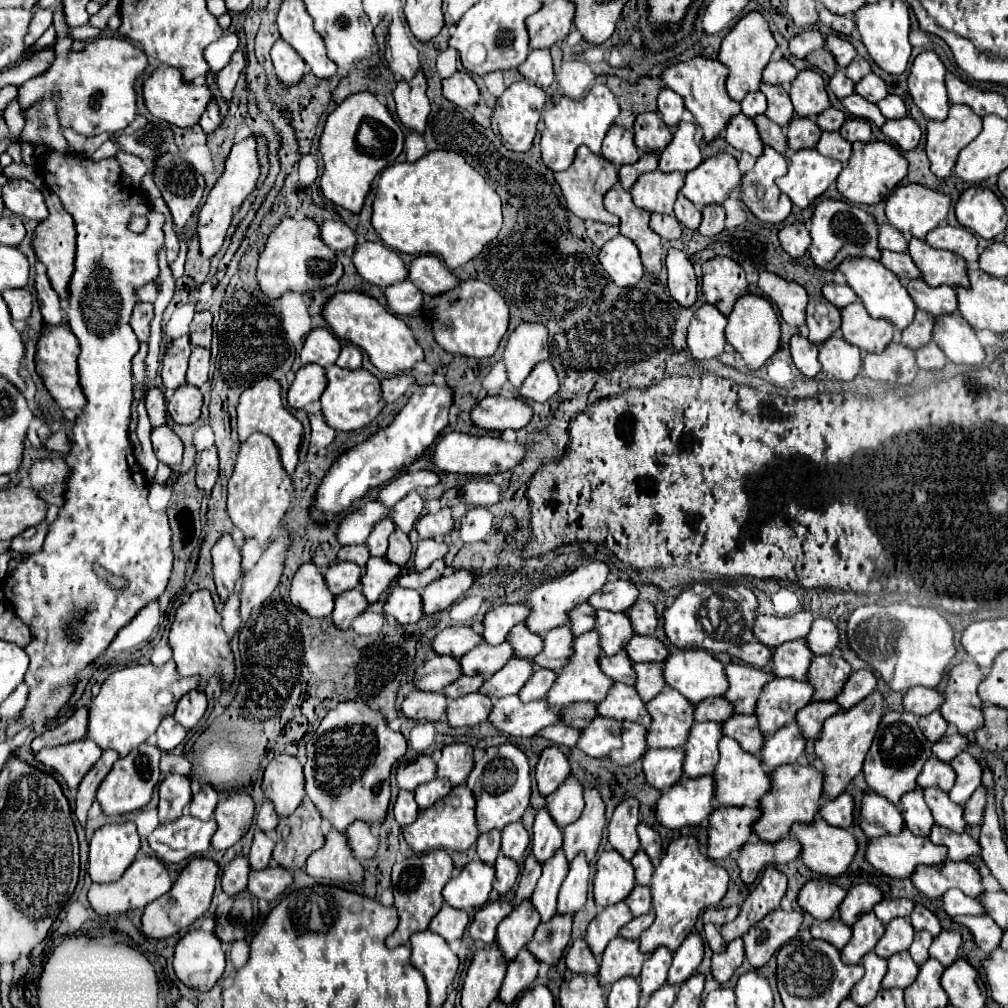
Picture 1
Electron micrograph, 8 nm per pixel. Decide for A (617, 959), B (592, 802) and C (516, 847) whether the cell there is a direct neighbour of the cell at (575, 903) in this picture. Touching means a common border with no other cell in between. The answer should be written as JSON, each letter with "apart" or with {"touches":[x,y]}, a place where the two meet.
{"A":"apart","B":{"touches":[584,858]},"C":"apart"}

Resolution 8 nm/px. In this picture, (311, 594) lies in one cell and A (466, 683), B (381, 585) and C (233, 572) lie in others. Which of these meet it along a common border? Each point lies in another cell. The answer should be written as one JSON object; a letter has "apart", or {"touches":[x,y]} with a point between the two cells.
{"A":"apart","B":"apart","C":"apart"}

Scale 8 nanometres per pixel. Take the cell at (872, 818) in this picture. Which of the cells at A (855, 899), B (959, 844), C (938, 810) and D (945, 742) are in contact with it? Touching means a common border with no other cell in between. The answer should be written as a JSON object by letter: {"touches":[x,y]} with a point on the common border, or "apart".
{"A":"apart","B":"apart","C":"apart","D":"apart"}

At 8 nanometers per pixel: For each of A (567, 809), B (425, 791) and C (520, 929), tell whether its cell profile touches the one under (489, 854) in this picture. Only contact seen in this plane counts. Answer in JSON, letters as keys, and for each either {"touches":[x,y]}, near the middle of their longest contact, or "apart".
{"A":"apart","B":"apart","C":"apart"}

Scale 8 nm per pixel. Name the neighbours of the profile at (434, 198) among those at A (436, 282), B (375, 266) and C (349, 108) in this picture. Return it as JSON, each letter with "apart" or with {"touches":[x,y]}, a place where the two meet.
{"A":{"touches":[436,256]},"B":{"touches":[390,247]},"C":{"touches":[387,167]}}

